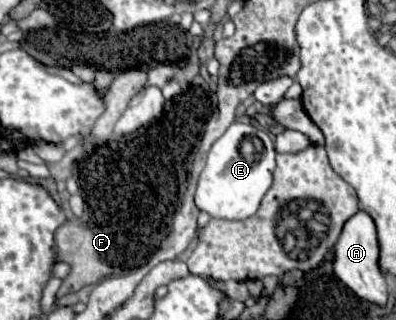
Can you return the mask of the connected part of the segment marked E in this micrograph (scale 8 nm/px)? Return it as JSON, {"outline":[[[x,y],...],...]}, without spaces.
{"outline":[[[234,122],[210,148],[206,166],[198,176],[198,186],[194,192],[198,210],[208,212],[212,218],[224,220],[246,220],[254,216],[264,194],[272,186],[272,172],[276,168],[274,156],[274,142],[266,130],[258,130],[256,126],[244,122]]]}

